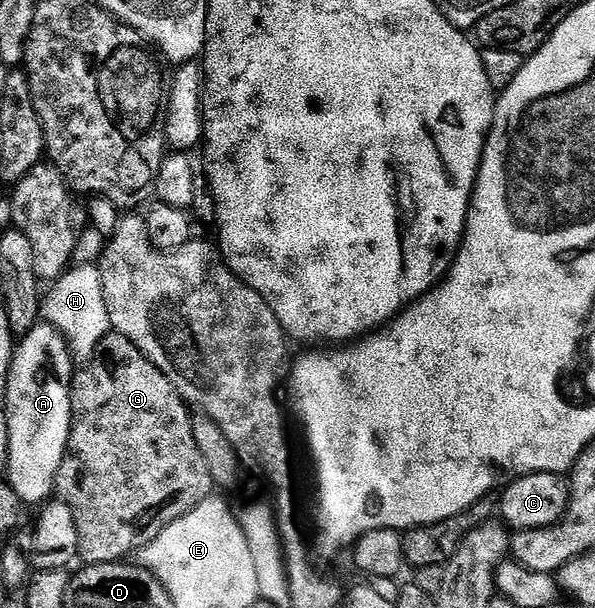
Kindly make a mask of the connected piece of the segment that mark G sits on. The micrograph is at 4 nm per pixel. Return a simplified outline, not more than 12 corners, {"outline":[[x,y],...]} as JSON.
{"outline":[[109,332],[54,492],[114,564],[213,495],[193,413]]}

